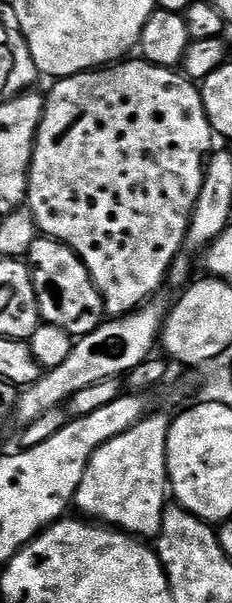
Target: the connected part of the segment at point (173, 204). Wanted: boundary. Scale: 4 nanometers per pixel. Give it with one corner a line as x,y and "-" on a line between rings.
125,58
111,66
93,68
90,72
62,76
53,83
56,85
44,96
44,113
42,122
36,131
32,165
28,171
26,208
31,212
37,229
47,239
57,240
59,244
64,244
70,250
74,250
74,254
78,254
78,258
86,266
86,270
102,298
105,313
112,318
124,316
127,312
135,312
136,309
143,308
155,297
152,295
163,286
164,280
166,284
169,279
172,264
177,256
181,255
188,239
192,211
198,202
198,194
202,190
206,161
213,151
212,140
214,141
214,133
206,118
199,87
176,68
163,68
143,58
132,59

